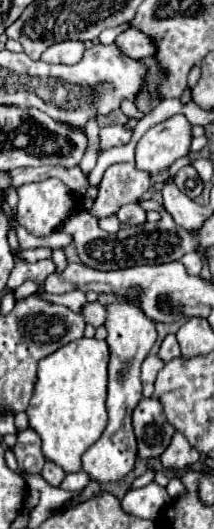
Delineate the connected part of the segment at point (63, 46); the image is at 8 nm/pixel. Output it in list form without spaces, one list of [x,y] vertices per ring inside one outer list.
[[[61,41],[51,45],[47,51],[43,51],[41,61],[73,65],[83,57],[83,51],[85,51],[85,45],[81,41]]]

